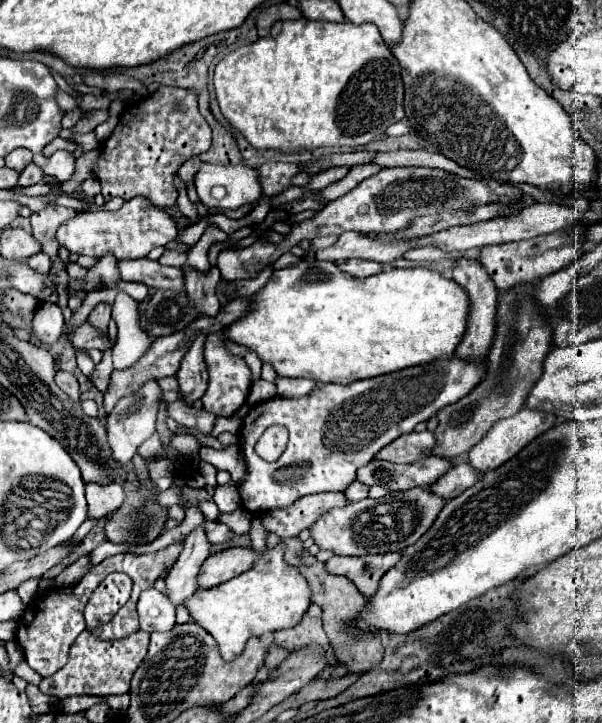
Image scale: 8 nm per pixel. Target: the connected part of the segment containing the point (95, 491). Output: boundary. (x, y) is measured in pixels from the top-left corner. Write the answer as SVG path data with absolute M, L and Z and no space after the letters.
M98 483L86 485L86 501L88 501L88 519L102 519L112 509L120 507L124 501L124 489L122 485L110 483L106 487Z

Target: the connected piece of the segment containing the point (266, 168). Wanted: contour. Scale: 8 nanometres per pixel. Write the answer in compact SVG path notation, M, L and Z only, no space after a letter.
M264 163L260 169L260 183L264 195L276 195L290 187L290 179L298 173L298 165L294 163Z

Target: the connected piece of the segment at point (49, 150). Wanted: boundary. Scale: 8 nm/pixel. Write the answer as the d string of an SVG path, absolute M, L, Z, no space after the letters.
M57 137L43 149L43 154L45 157L50 157L56 150L64 149L74 152L76 148L77 145L75 143L65 140L61 137Z

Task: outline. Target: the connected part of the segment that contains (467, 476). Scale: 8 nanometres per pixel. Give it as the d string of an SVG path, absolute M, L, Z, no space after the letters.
M456 463L452 471L446 471L436 483L432 483L430 491L434 495L440 495L442 499L450 501L456 495L464 493L468 487L472 487L478 481L476 471L470 467L470 463Z

